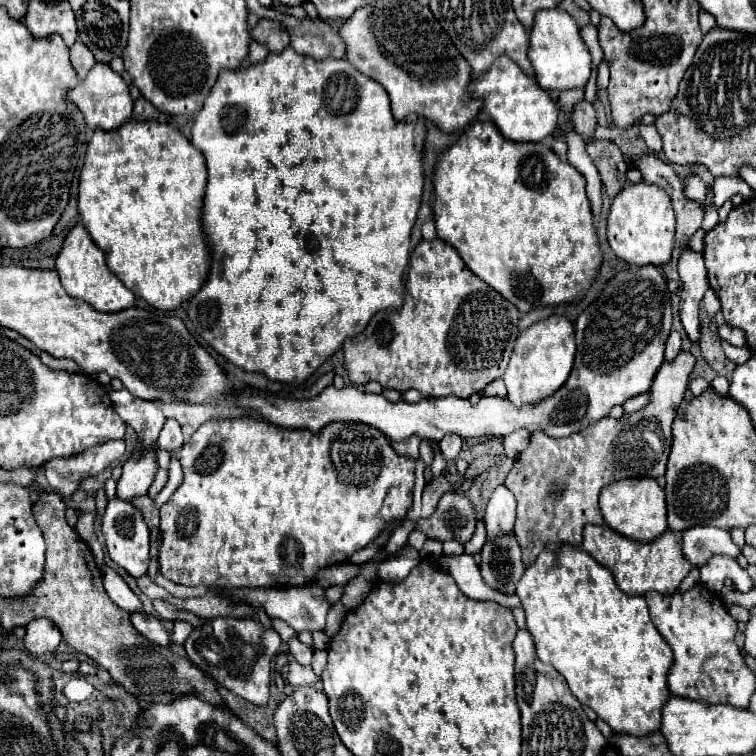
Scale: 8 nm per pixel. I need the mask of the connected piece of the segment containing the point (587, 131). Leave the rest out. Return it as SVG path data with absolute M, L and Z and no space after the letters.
M581 100L579 104L575 104L575 108L573 108L573 124L575 124L575 132L579 136L583 136L585 140L593 138L597 118L595 118L593 106L587 100Z

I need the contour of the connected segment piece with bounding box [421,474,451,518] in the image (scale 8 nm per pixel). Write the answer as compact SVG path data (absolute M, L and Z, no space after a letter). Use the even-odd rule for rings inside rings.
M443 474L425 484L425 490L423 490L423 512L421 512L423 518L429 518L435 512L441 496L447 490L451 490L451 484L449 484L449 480Z

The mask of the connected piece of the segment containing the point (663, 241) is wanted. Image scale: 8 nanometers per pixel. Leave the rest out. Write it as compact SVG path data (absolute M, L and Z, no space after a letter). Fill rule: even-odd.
M647 182L625 186L611 202L607 218L607 238L615 256L629 264L661 266L669 262L675 244L675 214L669 196Z

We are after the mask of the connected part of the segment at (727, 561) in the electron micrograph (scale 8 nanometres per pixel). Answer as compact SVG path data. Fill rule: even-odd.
M713 556L705 564L699 566L702 584L707 585L709 590L718 593L722 589L722 584L731 578L735 582L735 588L739 592L749 592L753 582L749 574L729 556Z

